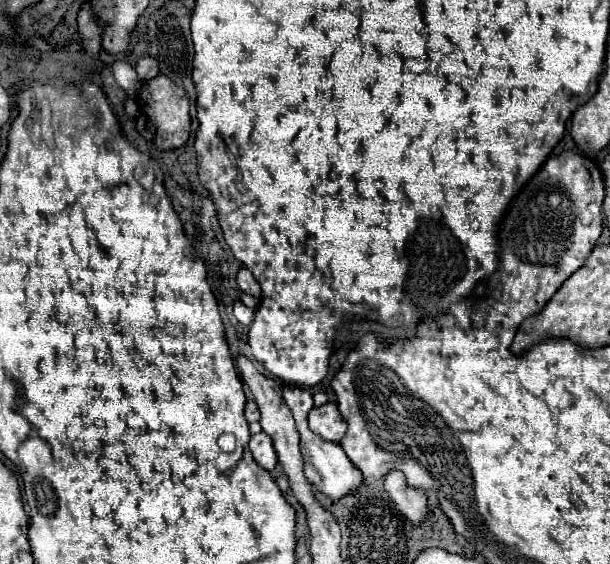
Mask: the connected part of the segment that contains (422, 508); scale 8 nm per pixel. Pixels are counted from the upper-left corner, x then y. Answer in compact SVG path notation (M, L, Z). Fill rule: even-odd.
M395 470L385 476L385 490L399 512L403 512L403 516L411 520L411 524L423 524L423 512L427 512L425 492L407 486L403 474Z

